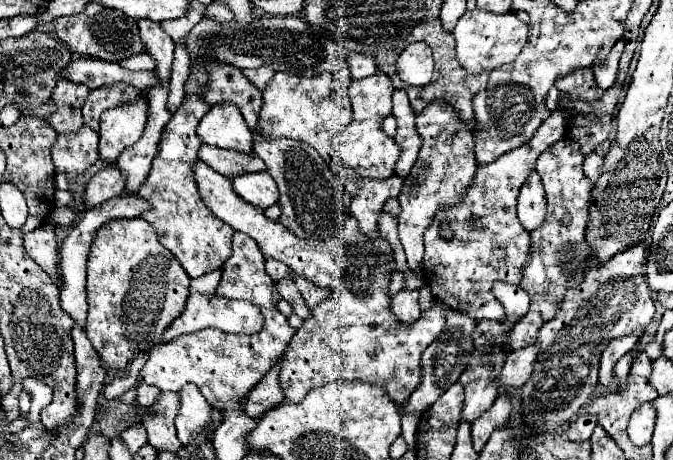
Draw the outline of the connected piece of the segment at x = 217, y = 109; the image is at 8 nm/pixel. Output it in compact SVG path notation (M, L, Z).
M233 103L213 105L199 121L197 135L203 143L221 149L249 153L253 147L253 133L249 131L241 111Z

